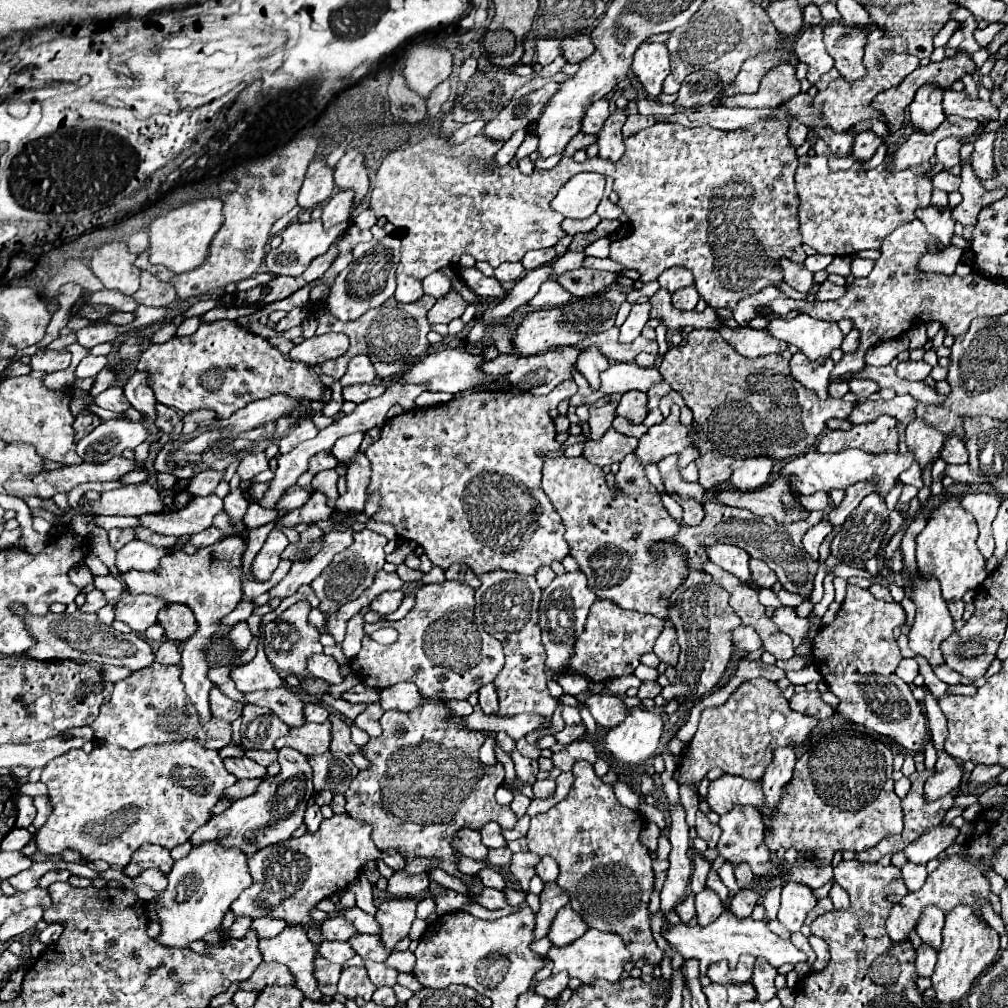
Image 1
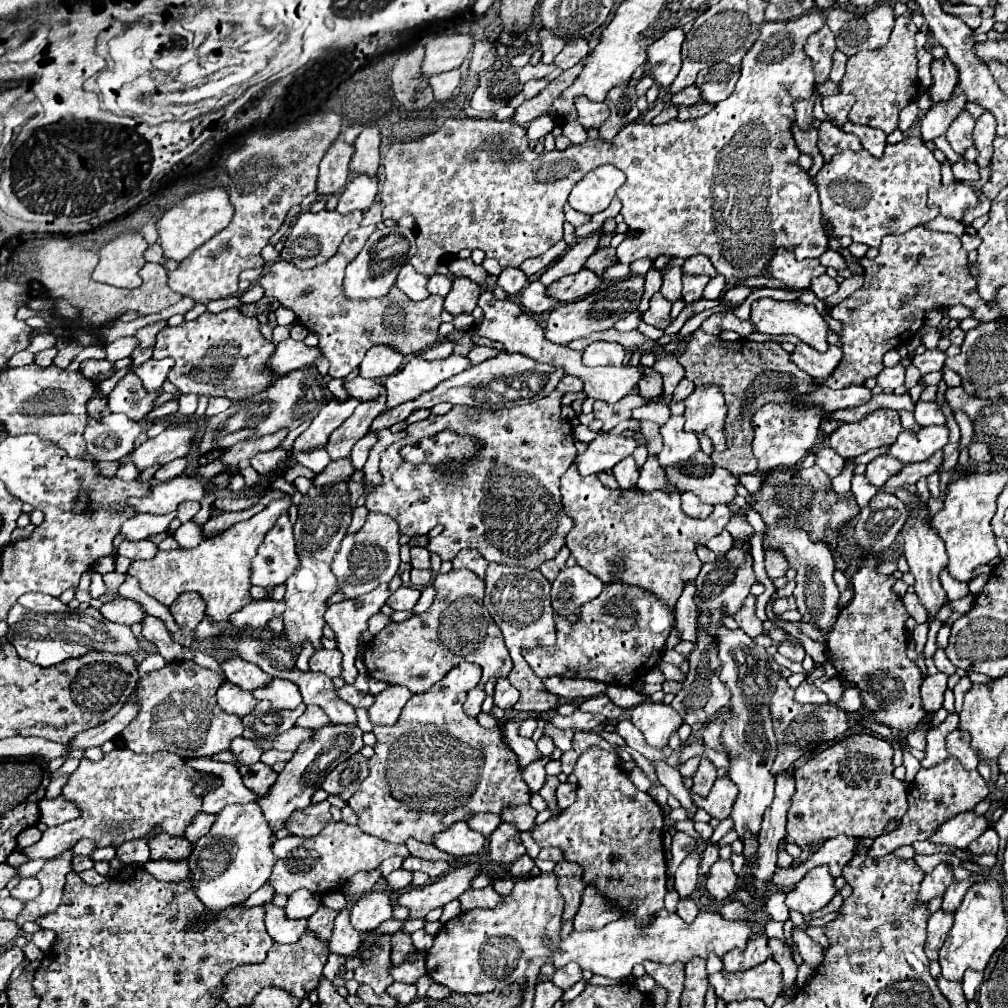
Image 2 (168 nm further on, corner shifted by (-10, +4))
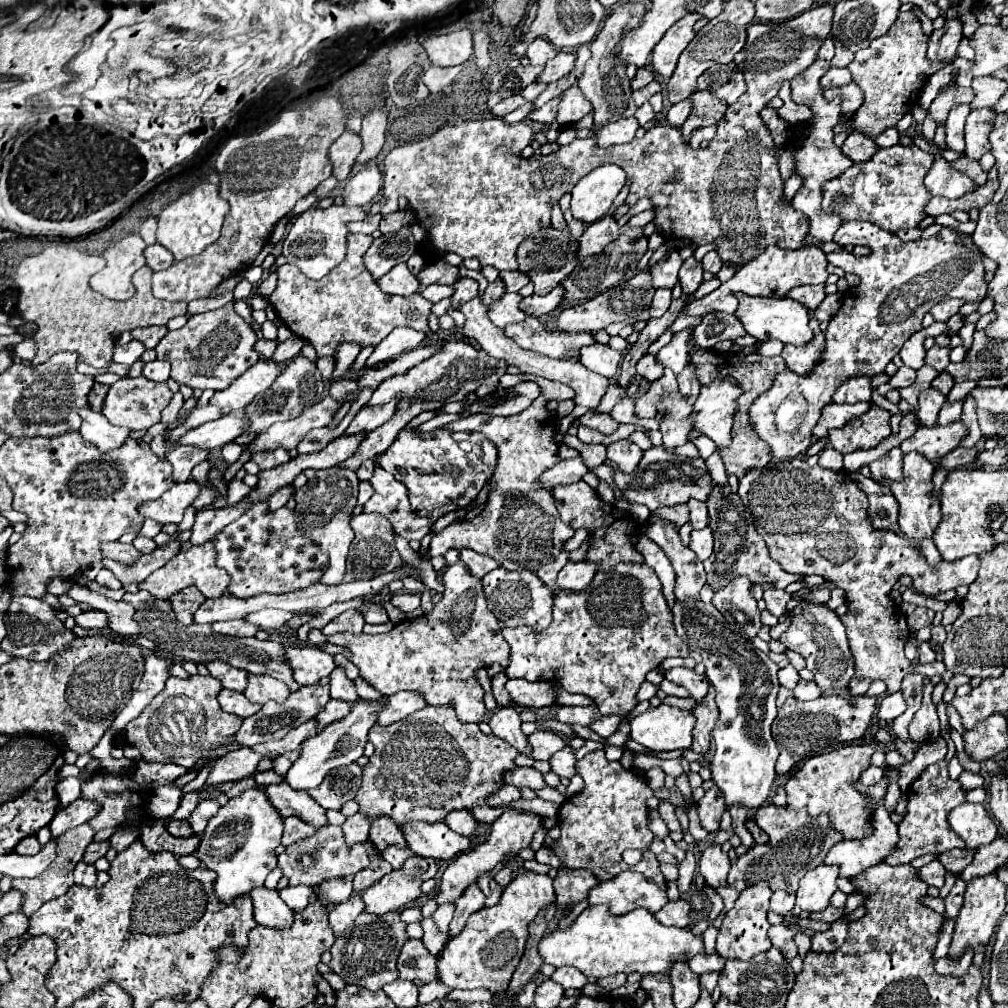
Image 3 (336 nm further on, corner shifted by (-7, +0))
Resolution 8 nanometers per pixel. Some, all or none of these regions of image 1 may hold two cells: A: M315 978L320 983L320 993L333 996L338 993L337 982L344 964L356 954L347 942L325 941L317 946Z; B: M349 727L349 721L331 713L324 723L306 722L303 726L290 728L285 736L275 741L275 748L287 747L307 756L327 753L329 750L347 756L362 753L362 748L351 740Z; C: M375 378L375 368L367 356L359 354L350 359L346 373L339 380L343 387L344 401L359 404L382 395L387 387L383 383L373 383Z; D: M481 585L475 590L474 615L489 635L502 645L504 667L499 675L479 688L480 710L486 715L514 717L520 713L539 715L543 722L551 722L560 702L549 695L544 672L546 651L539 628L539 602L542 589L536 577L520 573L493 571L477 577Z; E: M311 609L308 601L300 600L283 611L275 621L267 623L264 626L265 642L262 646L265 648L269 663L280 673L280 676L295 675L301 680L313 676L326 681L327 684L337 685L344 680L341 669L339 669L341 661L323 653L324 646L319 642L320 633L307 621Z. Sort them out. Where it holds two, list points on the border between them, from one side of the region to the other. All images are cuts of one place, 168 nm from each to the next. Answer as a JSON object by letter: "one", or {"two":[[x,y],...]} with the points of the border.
{"A":{"two":[[318,956],[323,956],[342,967]]},"B":{"two":[[328,720],[331,722],[330,749]]},"C":{"two":[[372,383],[358,383],[343,387]]},"D":{"two":[[492,682],[497,694],[498,713]]},"E":{"two":[[322,653],[311,654],[306,659],[305,666],[310,675]]}}

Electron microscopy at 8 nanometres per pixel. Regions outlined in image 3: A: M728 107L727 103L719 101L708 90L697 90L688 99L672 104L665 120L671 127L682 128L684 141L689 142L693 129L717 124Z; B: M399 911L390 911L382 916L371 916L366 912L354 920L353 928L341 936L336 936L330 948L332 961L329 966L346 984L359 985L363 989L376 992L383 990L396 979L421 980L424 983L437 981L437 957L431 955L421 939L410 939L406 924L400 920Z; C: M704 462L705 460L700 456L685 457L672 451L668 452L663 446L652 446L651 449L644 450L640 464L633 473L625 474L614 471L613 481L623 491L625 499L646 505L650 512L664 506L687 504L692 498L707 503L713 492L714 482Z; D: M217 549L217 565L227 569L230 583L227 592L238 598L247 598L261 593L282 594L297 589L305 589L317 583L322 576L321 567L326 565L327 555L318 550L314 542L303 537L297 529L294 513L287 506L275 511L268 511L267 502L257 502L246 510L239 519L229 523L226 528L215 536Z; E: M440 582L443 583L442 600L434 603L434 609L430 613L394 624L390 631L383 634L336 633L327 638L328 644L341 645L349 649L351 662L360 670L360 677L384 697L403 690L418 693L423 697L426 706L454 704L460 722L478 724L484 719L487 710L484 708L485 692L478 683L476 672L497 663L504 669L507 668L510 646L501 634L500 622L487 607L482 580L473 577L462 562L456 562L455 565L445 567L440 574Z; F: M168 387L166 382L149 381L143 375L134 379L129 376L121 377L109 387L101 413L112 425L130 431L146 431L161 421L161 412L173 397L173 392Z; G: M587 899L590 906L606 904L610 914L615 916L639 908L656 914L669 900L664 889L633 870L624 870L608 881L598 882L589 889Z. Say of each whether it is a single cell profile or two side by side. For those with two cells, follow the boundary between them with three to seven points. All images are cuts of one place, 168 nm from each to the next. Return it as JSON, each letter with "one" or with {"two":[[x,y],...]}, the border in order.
{"A":{"two":[[688,98],[690,111],[681,127]]},"B":{"two":[[408,937],[400,946],[396,959],[396,969],[399,977]]},"C":"one","D":"one","E":"one","F":"one","G":"one"}

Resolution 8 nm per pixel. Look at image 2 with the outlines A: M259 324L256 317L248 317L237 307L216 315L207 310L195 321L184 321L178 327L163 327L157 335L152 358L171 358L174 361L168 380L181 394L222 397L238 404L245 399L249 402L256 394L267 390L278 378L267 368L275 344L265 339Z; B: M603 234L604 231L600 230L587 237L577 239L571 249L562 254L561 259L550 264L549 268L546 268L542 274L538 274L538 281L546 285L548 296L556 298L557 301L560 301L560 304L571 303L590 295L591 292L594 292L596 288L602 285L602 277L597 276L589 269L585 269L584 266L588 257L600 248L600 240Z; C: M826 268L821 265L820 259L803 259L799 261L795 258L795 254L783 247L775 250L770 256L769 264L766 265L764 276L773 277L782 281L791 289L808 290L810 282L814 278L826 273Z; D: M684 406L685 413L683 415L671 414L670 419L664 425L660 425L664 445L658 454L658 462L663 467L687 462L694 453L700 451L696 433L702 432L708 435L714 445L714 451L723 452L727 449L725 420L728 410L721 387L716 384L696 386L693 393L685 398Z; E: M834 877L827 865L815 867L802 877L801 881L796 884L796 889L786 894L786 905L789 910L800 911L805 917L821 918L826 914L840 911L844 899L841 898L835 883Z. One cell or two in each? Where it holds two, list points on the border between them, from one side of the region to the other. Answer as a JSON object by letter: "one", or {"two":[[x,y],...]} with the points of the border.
{"A":"one","B":{"two":[[583,268],[572,274],[562,276],[546,286]]},"C":"one","D":{"two":[[684,414],[683,428],[696,432]]},"E":{"two":[[837,891],[826,904],[815,910],[811,916]]}}

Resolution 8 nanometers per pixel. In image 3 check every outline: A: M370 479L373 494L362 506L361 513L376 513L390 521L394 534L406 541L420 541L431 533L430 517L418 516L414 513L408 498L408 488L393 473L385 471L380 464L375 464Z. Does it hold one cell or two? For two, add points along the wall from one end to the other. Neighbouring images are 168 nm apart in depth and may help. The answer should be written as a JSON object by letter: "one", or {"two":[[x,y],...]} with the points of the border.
{"A":"one"}

